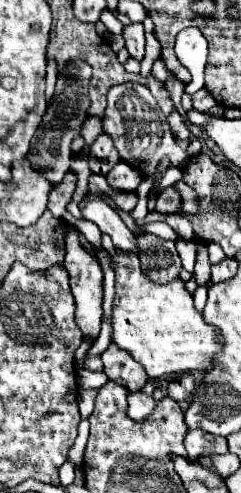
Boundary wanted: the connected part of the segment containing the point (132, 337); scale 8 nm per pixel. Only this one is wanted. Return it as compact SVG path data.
M119 252L111 256L111 268L115 272L115 298L111 312L111 342L129 352L147 372L149 378L163 374L183 374L213 368L213 356L221 350L215 340L219 332L203 322L203 316L193 306L193 296L185 290L183 280L167 284L153 284L143 276L139 258Z

